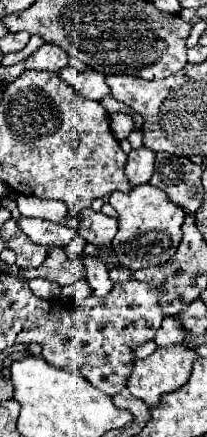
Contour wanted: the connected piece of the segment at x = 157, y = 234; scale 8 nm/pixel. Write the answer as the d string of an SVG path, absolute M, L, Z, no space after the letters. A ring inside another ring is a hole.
M141 184L135 186L131 192L113 192L109 196L109 204L117 210L117 222L119 230L117 236L113 238L113 250L121 262L121 266L129 270L141 270L149 266L159 266L165 264L173 258L179 242L181 242L181 224L185 220L185 210L177 208L161 192L159 188L153 188L151 184ZM145 236L145 242L137 242L139 238Z

